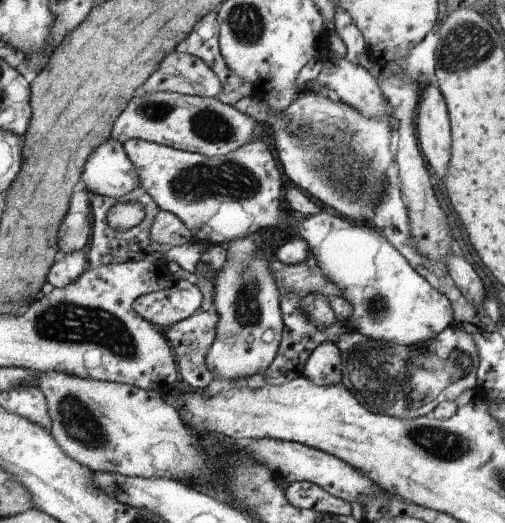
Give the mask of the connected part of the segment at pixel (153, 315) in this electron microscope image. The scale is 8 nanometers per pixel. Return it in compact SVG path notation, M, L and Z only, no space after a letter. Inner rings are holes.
M175 278L174 284L161 291L142 295L134 302L134 309L156 326L169 326L199 312L203 294L184 279Z

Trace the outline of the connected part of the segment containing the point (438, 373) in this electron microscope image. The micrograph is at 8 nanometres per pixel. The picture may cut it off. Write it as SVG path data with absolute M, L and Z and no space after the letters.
M455 326L446 328L446 330L440 332L440 334L432 338L432 340L426 340L426 342L421 343L421 346L417 347L408 347L404 346L404 344L398 344L398 346L394 345L391 347L389 344L377 341L376 339L368 338L358 331L348 332L347 330L345 330L344 333L339 334L335 338L334 343L342 351L342 359L344 362L344 365L342 366L343 378L341 384L347 387L347 389L355 395L359 403L366 410L369 410L374 414L388 415L389 417L396 417L397 419L402 419L403 421L423 417L430 414L430 412L432 412L439 403L443 401L455 401L466 389L471 389L477 386L476 370L478 369L480 363L479 350L472 334L461 328L456 328Z

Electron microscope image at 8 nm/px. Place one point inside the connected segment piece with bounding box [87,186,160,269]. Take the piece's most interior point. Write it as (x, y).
(107, 246)

